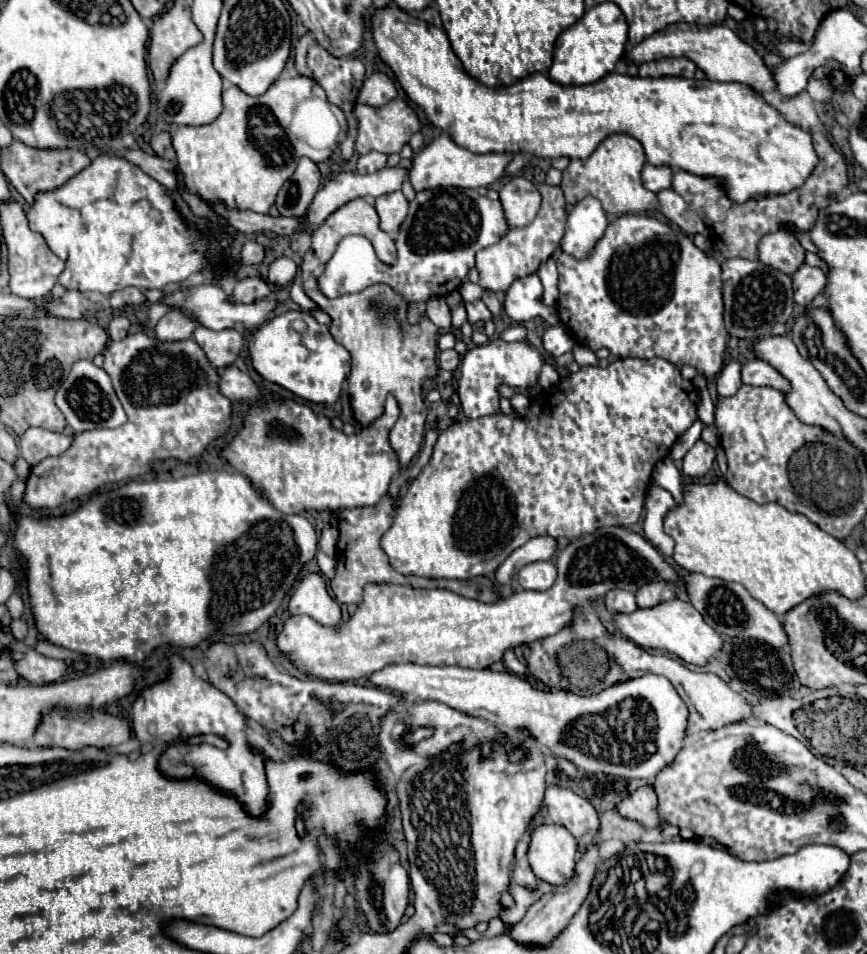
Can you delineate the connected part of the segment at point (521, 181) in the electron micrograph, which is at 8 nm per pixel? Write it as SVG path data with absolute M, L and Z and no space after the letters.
M517 175L505 183L505 187L499 191L499 199L503 203L509 227L529 225L541 207L541 195L535 183L523 175Z

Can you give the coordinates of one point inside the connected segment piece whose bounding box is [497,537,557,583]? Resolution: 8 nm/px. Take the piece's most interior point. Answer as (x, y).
(539, 548)

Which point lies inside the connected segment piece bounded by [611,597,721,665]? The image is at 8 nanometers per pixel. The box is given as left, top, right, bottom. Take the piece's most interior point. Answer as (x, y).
(675, 626)

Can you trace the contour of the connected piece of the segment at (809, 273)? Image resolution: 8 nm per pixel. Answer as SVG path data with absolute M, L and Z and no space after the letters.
M807 263L793 273L793 289L795 289L795 301L799 305L809 305L813 297L817 297L825 285L827 285L827 275L819 267L809 267Z

